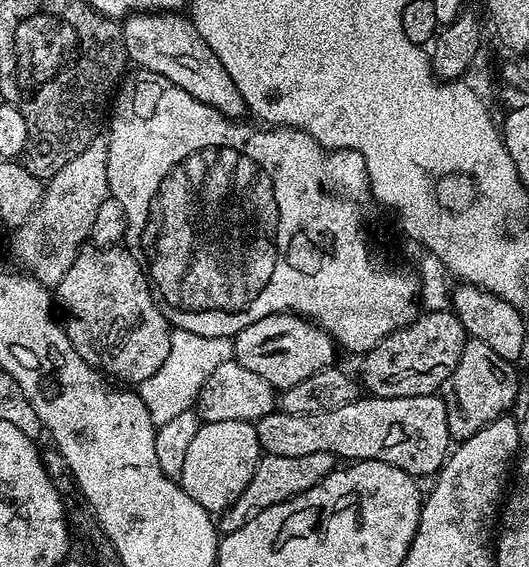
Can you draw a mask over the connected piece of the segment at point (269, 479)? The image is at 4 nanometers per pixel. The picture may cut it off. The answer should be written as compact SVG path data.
M318 451L314 455L264 455L261 456L258 467L254 467L254 476L246 483L246 491L238 495L238 499L229 509L224 510L218 517L218 529L221 534L238 531L238 527L250 523L254 515L266 511L266 507L274 507L291 497L297 497L302 491L310 491L326 475L337 468L338 459L326 451Z

